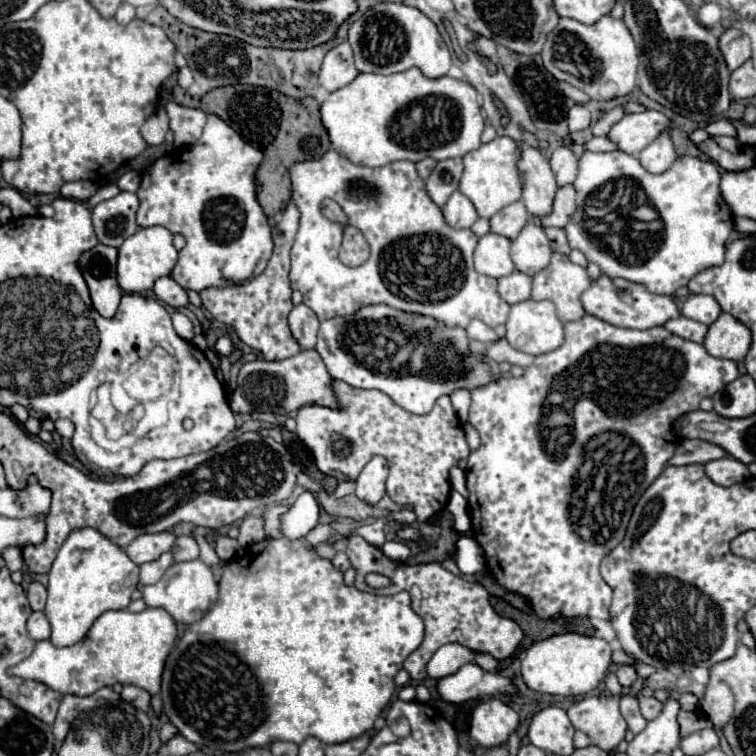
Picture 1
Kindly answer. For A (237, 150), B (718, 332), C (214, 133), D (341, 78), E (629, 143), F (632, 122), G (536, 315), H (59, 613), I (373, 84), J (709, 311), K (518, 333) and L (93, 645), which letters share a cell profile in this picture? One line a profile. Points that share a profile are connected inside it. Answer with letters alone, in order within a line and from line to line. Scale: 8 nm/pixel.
A C
B
D
E F
G K
H
I
J
L

